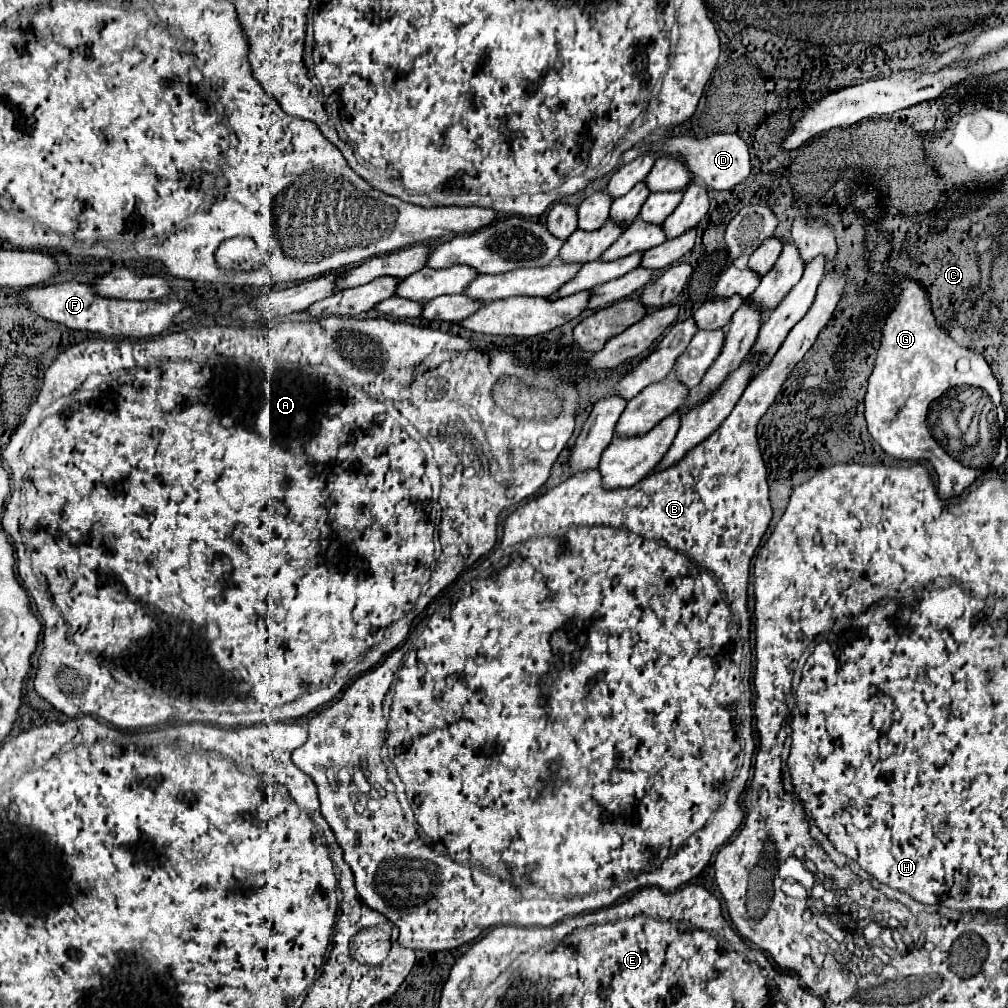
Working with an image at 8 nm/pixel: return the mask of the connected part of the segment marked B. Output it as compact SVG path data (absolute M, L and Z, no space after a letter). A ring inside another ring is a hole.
M829 272L821 280L811 310L801 322L795 324L793 332L789 332L771 364L755 380L751 380L721 428L705 442L695 446L679 464L643 478L633 488L617 490L603 490L599 470L587 470L567 478L557 488L531 498L525 506L507 516L501 544L443 590L439 600L433 604L433 614L423 616L421 624L409 634L403 646L392 651L377 668L359 676L345 690L341 700L323 708L309 720L309 738L293 752L293 762L317 784L321 814L329 822L339 846L343 848L343 858L353 870L357 892L369 908L381 912L399 926L401 946L427 952L451 950L479 938L487 928L493 926L553 926L565 916L577 916L611 906L621 896L629 896L645 886L657 886L665 892L673 892L695 878L709 864L715 848L723 846L739 828L745 813L739 808L737 800L749 779L756 743L752 725L752 667L749 661L752 650L748 639L741 640L750 637L746 633L751 633L751 628L739 624L735 618L749 618L749 566L773 516L769 506L767 470L757 444L757 424L773 404L793 366L807 354L819 330L829 322L837 302L841 300L843 286L843 272ZM723 592L729 596L731 608L727 608ZM387 760L393 760L403 780L403 788L407 790L407 798L413 806L413 822L405 820L405 812L395 796L395 786L387 776ZM440 841L441 848L432 846Z

